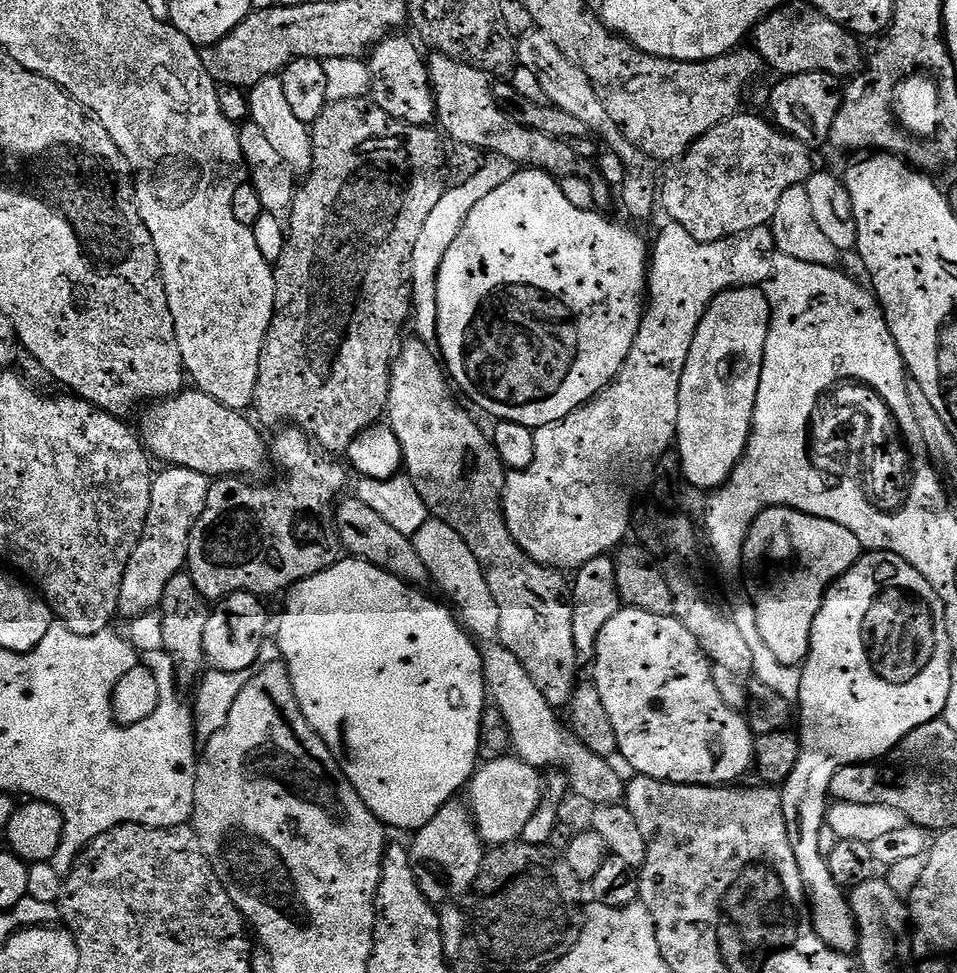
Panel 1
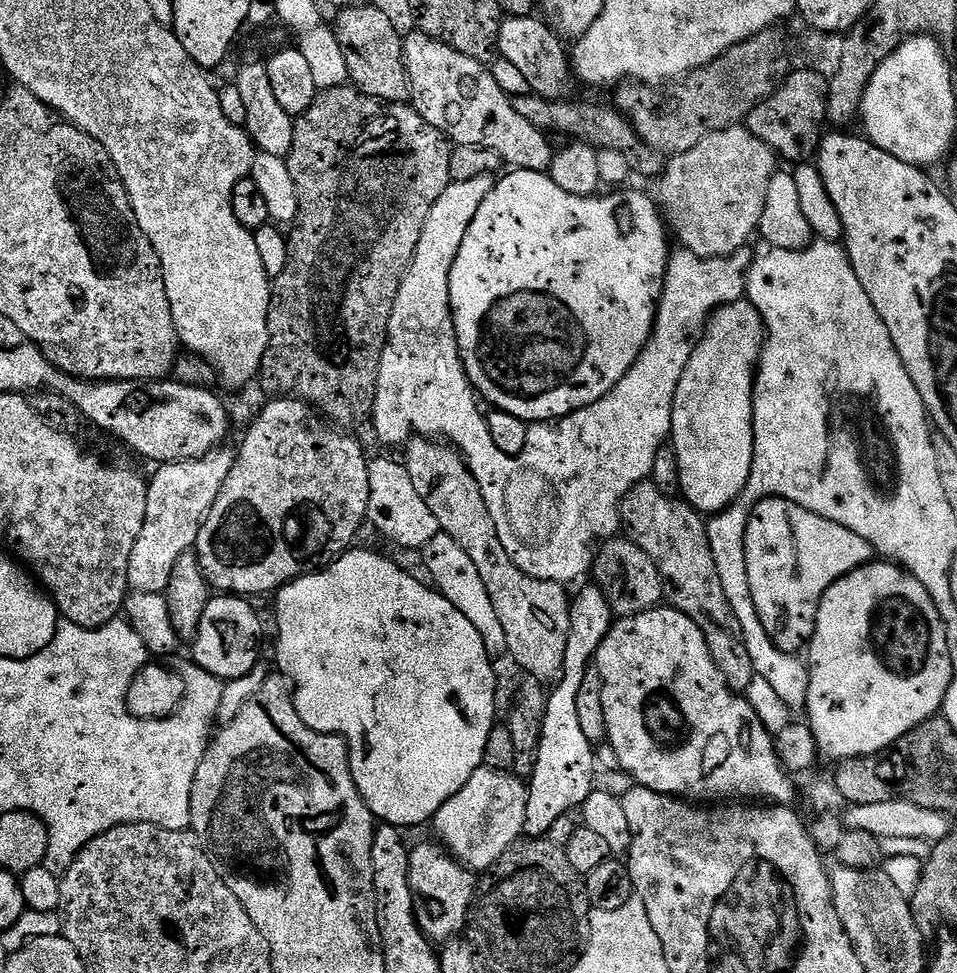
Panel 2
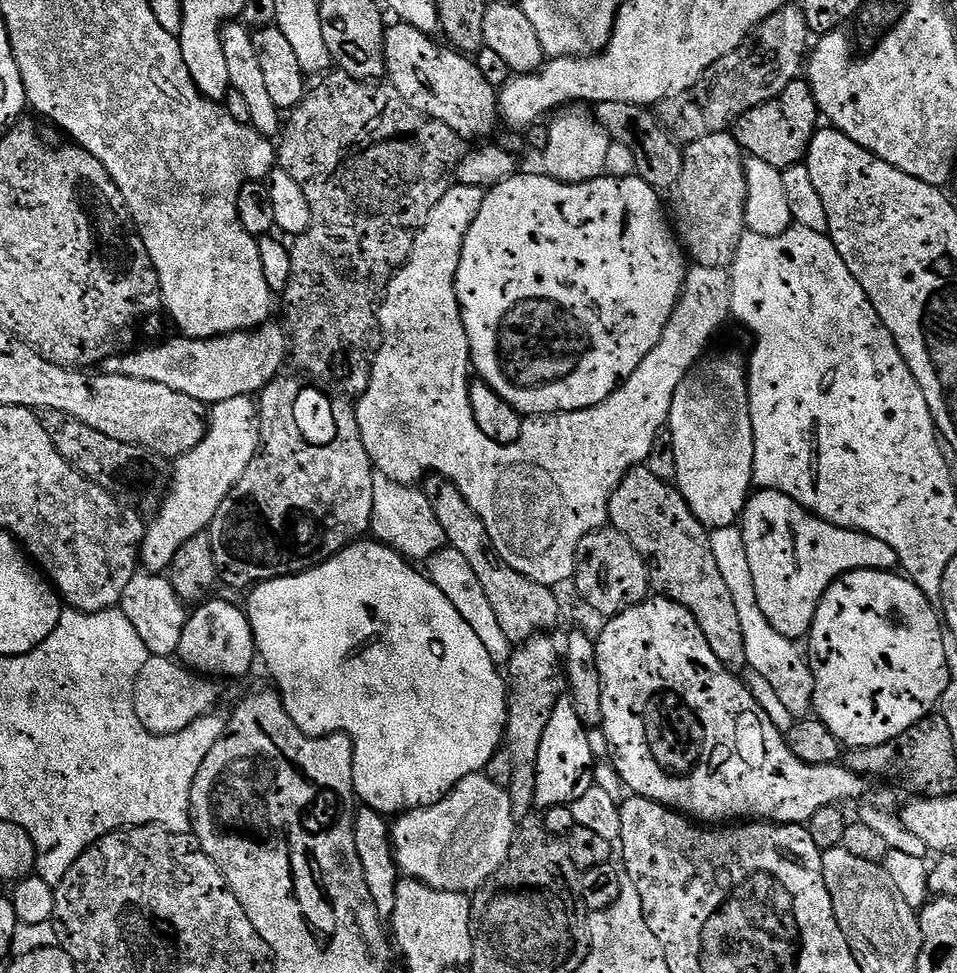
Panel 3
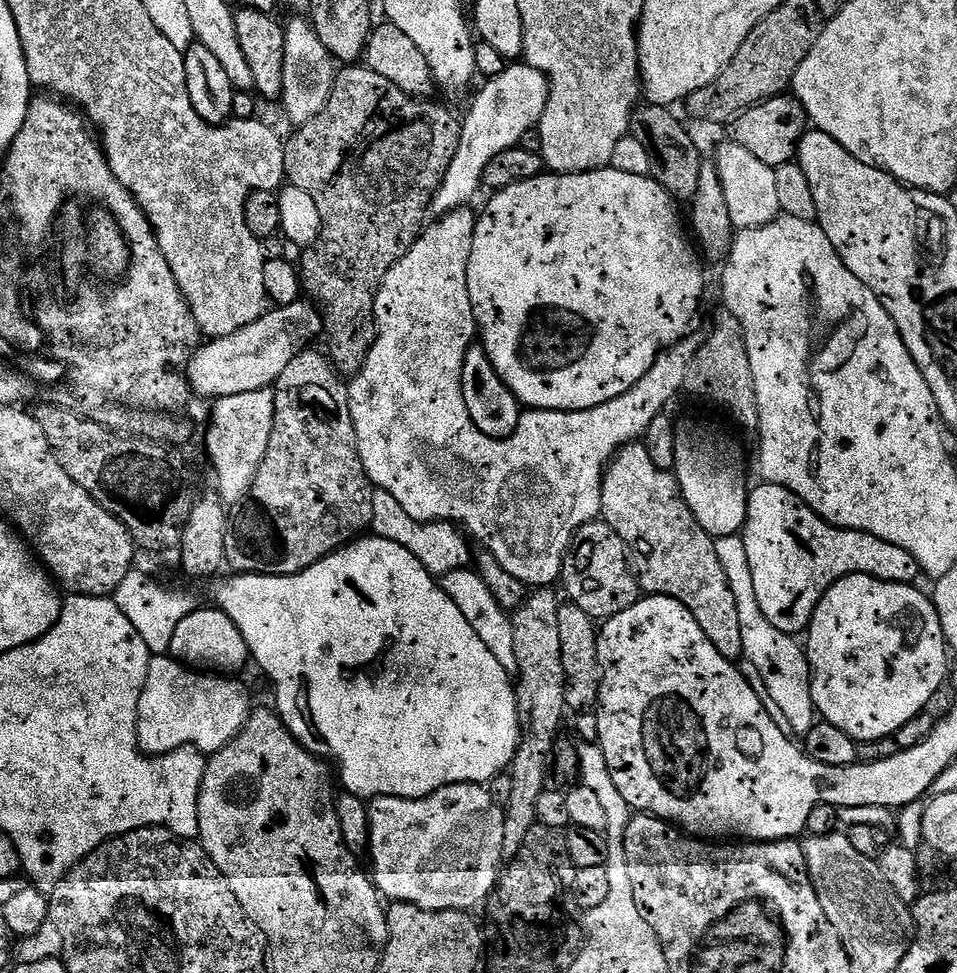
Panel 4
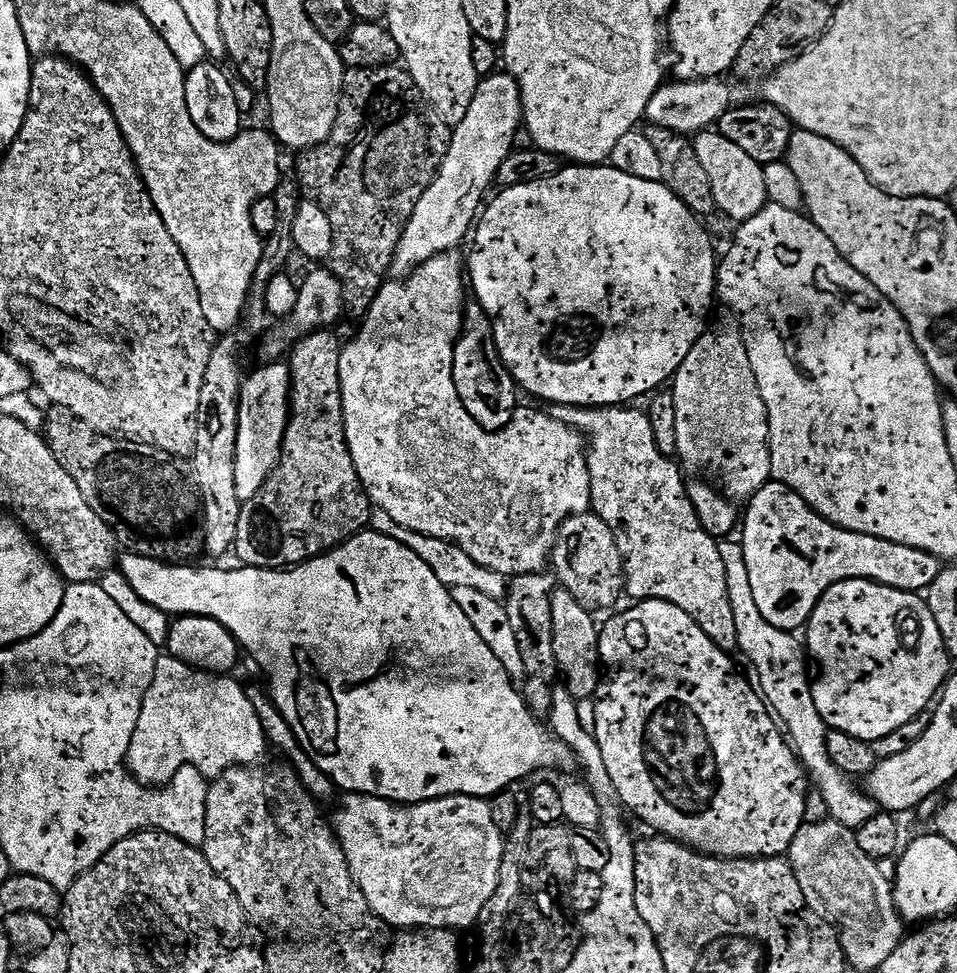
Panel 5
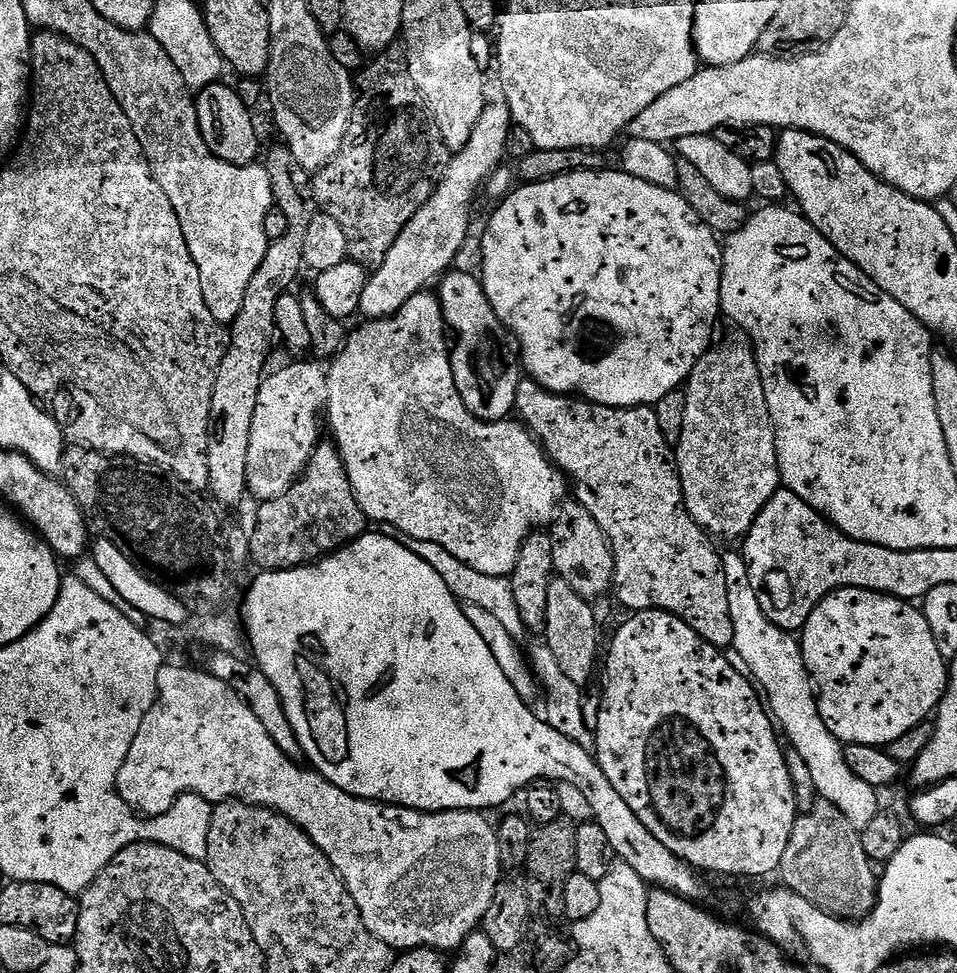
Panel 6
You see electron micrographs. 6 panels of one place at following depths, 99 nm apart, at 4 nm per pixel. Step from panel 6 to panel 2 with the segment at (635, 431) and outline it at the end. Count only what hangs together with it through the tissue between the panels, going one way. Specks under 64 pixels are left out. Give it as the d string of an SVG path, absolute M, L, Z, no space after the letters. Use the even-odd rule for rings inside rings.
M651 482L635 484L620 504L620 522L626 529L627 539L632 540L658 566L658 574L664 583L664 600L671 607L691 616L710 646L714 666L734 692L747 693L751 680L756 677L756 667L746 650L742 626L730 610L726 590L718 578L718 566L714 566L714 554L710 554L710 538L705 517L687 500L658 490Z

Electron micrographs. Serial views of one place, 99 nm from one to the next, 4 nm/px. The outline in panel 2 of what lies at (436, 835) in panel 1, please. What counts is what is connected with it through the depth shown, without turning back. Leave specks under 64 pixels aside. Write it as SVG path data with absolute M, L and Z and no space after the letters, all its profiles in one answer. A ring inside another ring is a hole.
M439 843L420 844L409 851L410 890L418 901L416 921L425 936L433 942L443 942L465 931L468 922L468 909L476 897L477 877L455 859L447 848Z

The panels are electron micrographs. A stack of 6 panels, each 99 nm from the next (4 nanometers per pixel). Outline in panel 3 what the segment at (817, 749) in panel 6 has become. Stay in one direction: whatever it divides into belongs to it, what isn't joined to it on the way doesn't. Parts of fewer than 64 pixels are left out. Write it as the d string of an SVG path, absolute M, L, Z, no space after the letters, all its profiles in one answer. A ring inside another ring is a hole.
M739 527L713 528L710 532L710 550L714 550L714 562L718 562L718 571L726 586L730 589L730 598L738 609L738 626L742 626L742 638L746 642L748 667L753 668L770 682L779 700L790 710L795 718L804 718L813 711L814 678L812 669L803 651L798 649L797 641L786 638L766 622L762 606L758 606L758 594L754 594L754 577L750 574L750 562L746 562L744 534Z

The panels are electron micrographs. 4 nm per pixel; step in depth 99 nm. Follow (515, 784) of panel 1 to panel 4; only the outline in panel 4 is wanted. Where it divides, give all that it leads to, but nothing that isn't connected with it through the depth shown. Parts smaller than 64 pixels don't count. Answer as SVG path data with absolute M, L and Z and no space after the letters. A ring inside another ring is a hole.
M451 784L420 800L378 796L368 804L370 838L367 855L372 856L372 883L385 901L413 904L422 910L468 912L487 901L496 887L505 859L502 850L504 810L490 798L483 784Z

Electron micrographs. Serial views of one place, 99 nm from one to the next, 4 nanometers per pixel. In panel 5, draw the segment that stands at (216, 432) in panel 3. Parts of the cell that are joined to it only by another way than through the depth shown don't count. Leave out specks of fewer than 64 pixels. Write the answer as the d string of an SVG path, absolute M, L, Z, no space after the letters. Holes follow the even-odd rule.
M268 362L257 372L249 371L240 386L240 412L238 414L238 442L234 454L234 482L237 483L241 502L254 498L262 490L268 476L278 466L284 450L284 431L288 425L292 374L284 362Z

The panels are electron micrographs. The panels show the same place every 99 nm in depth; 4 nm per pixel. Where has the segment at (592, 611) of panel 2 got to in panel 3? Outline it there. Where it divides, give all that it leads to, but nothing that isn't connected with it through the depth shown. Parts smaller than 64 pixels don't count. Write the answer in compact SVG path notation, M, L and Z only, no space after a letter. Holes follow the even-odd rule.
M565 694L560 697L558 706L554 706L554 714L550 714L550 722L542 733L542 747L538 750L538 786L536 787L536 808L547 810L552 807L566 807L586 790L594 787L594 769L597 760L590 754L590 738L588 729L584 727L582 718L578 718L574 710L572 697Z

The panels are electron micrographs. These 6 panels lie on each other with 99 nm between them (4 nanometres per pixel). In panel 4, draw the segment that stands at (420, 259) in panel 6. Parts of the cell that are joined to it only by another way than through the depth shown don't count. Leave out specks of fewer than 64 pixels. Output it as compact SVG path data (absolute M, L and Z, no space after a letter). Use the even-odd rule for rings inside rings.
M516 62L505 67L502 74L491 77L488 84L472 100L472 105L468 108L468 113L462 116L460 126L460 141L458 150L454 154L454 162L446 170L444 180L440 183L440 188L436 195L432 197L431 211L436 214L453 212L456 208L471 205L472 199L476 196L476 191L481 191L484 183L484 170L491 159L498 158L502 150L510 150L519 145L522 134L531 127L539 125L542 114L548 101L548 77L544 73L534 70L526 63Z

